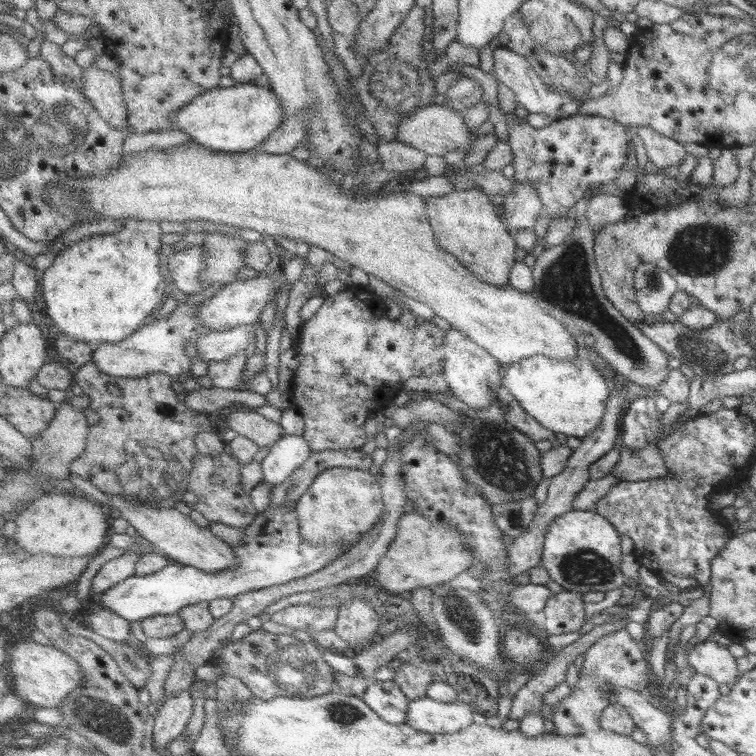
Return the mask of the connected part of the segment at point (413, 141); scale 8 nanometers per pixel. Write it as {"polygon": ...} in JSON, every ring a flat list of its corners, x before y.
{"polygon":[[434,104,421,108,416,114,409,116,401,122,399,128,399,140,410,143,414,148,419,148,432,156,446,156,448,152,463,152,465,155,470,150,473,141,474,130,470,130,464,123,464,114,457,113,453,108]]}

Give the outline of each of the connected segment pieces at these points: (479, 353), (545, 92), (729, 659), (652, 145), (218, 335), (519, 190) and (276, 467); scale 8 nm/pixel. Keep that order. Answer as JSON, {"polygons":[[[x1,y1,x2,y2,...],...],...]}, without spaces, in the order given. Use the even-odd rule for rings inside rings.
{"polygons":[[[456,327,447,330,445,349,447,352,445,378,452,392,474,411,488,408,492,401,498,399,498,389,502,384,499,360]],[[504,45,494,48,494,77,507,86,529,113,547,114,554,121,559,116,560,108,567,101,556,92,552,92,530,67,530,63,521,54]],[[706,639,692,647,688,662,697,673,712,677,718,684,734,684,741,673,727,646]],[[637,126,636,134,644,143,649,164,653,168,663,169,668,166,681,165,687,154,683,144,662,136,653,128]],[[242,325,228,331,212,331,205,334,196,344,200,356,210,361,223,361,239,352,248,350,252,337,258,328,255,325]],[[516,183,503,200,504,224,516,234,520,229,532,229,545,213,537,190,530,183]],[[286,433,286,438,274,444,262,462,263,484,272,491,272,488,284,484,291,478,312,456,313,450,303,435]]]}

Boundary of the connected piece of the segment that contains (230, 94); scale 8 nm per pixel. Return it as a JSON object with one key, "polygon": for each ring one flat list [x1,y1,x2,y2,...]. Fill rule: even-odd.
{"polygon":[[237,83,230,88,216,88,206,91,199,98,181,108,173,116,173,128,184,129,190,136,191,141,198,144,208,145,208,148,222,152,246,153,260,148,281,126,285,120,285,108,283,98,272,88,262,88,254,83]]}

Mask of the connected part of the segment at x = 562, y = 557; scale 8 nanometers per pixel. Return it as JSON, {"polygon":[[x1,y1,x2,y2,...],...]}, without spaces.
{"polygon":[[578,509,565,512,549,524,540,566,565,590,606,593,625,583,626,576,620,570,622,556,620,534,614,526,594,510]]}

